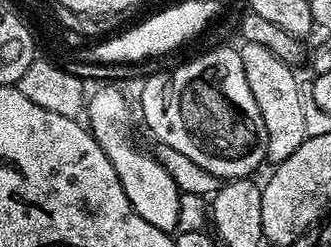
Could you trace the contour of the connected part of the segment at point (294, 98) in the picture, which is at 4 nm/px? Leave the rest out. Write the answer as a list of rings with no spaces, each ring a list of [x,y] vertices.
[[[246,43],[239,49],[241,67],[245,67],[245,79],[249,79],[249,91],[253,91],[253,99],[257,99],[257,107],[261,107],[261,119],[265,123],[267,136],[267,161],[278,163],[289,159],[297,147],[307,140],[303,109],[300,108],[298,83],[300,78],[296,70],[287,65],[268,45]]]

